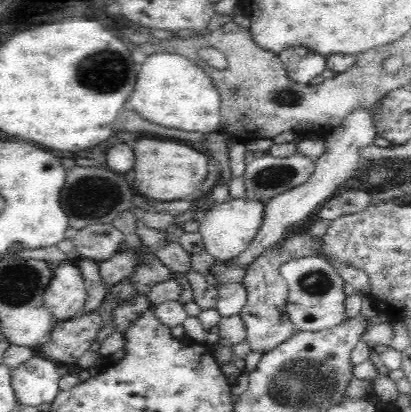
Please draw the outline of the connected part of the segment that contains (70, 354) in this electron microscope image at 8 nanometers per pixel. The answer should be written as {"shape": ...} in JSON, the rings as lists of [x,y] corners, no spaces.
{"shape":[[[124,279],[119,283],[115,283],[111,286],[109,293],[106,295],[104,304],[93,315],[81,314],[81,316],[71,318],[67,321],[59,321],[55,323],[55,327],[51,330],[48,338],[41,344],[42,356],[49,360],[56,361],[60,365],[67,363],[75,363],[78,361],[86,351],[92,349],[95,346],[96,335],[100,332],[102,327],[110,324],[110,308],[112,308],[112,302],[114,298],[124,298],[128,294],[134,294],[135,289],[132,284]]]}

